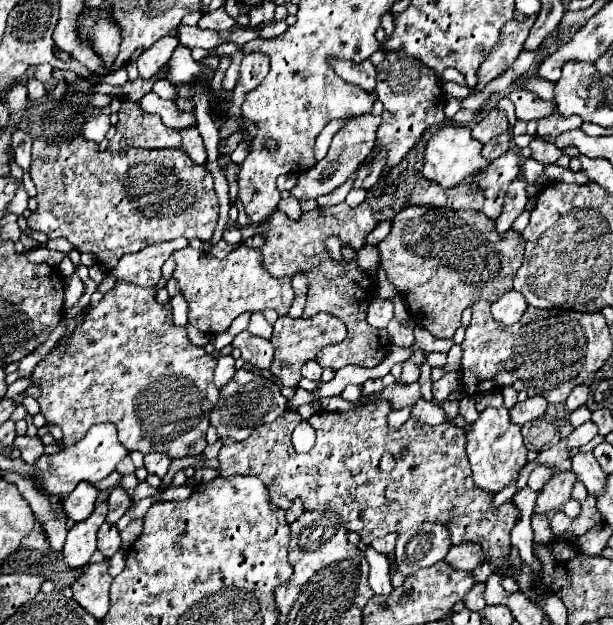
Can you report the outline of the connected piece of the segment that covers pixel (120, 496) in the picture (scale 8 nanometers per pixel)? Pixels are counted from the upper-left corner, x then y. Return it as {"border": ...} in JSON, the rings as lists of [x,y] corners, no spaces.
{"border":[[[120,486],[110,492],[108,502],[110,502],[110,512],[108,512],[108,516],[106,516],[106,522],[110,522],[110,524],[116,524],[116,522],[120,520],[120,516],[126,514],[126,510],[128,510],[130,504],[132,504],[132,500],[130,500],[128,494],[126,494],[126,490],[120,488]]]}

